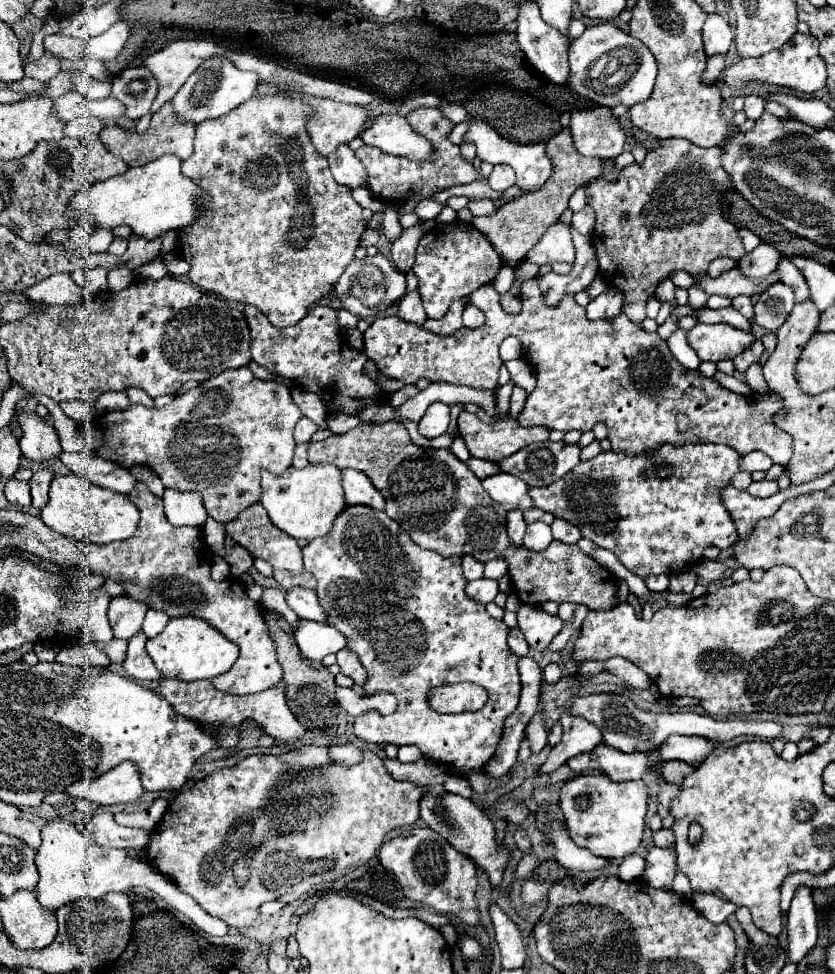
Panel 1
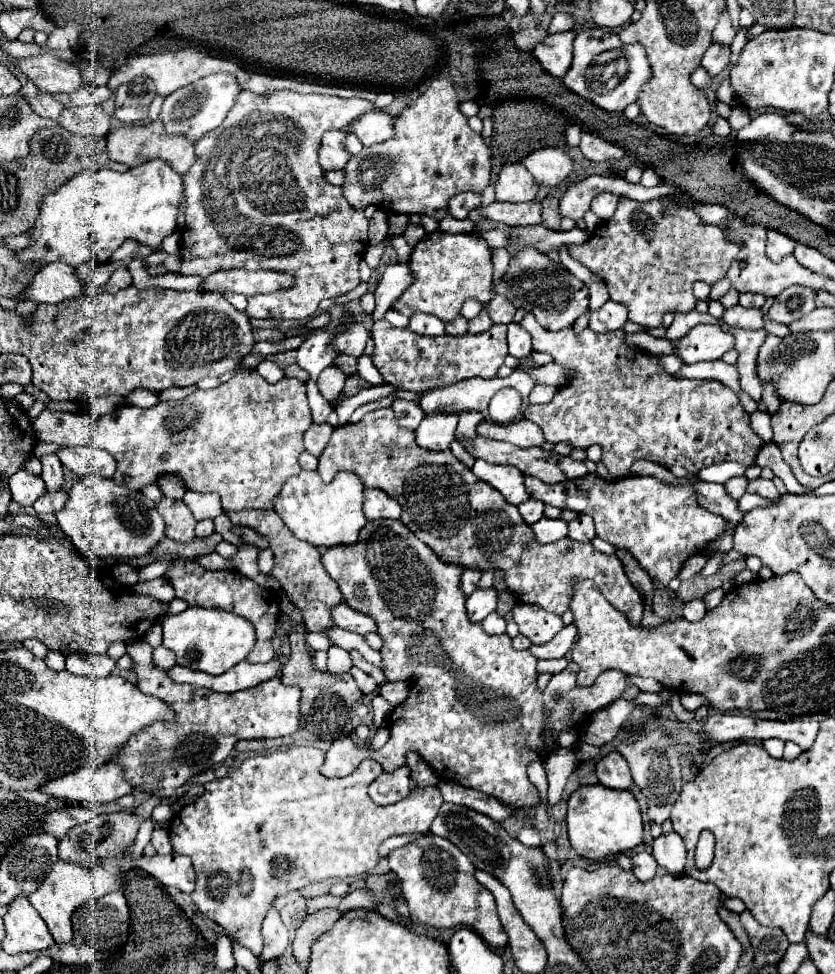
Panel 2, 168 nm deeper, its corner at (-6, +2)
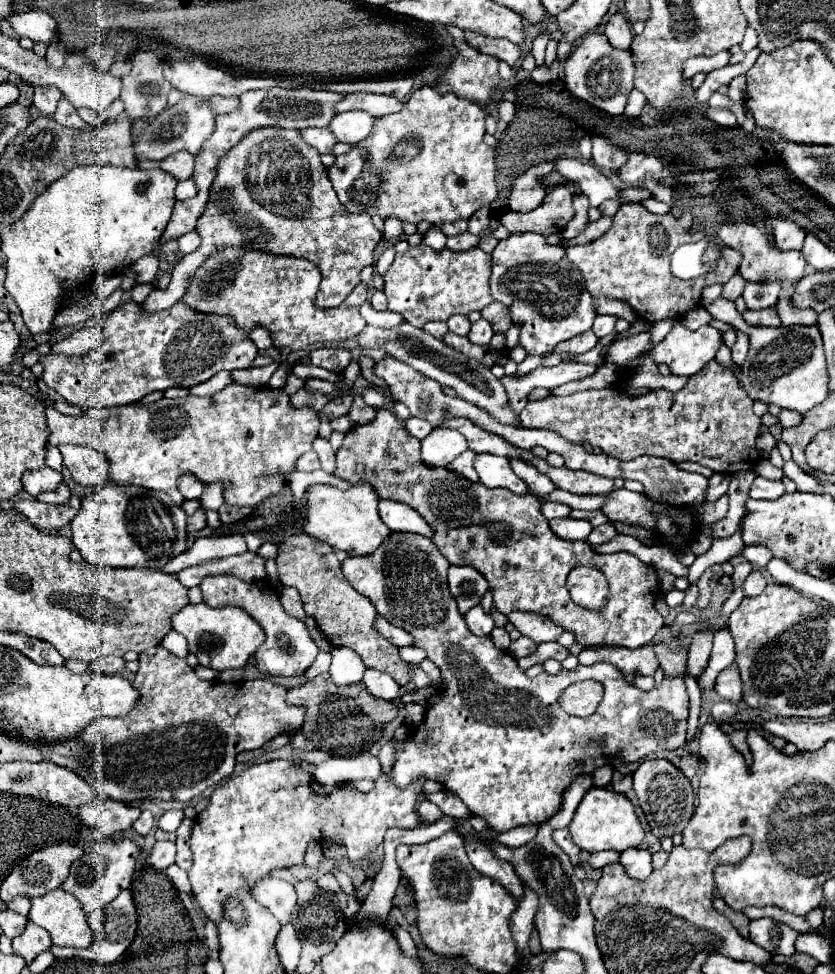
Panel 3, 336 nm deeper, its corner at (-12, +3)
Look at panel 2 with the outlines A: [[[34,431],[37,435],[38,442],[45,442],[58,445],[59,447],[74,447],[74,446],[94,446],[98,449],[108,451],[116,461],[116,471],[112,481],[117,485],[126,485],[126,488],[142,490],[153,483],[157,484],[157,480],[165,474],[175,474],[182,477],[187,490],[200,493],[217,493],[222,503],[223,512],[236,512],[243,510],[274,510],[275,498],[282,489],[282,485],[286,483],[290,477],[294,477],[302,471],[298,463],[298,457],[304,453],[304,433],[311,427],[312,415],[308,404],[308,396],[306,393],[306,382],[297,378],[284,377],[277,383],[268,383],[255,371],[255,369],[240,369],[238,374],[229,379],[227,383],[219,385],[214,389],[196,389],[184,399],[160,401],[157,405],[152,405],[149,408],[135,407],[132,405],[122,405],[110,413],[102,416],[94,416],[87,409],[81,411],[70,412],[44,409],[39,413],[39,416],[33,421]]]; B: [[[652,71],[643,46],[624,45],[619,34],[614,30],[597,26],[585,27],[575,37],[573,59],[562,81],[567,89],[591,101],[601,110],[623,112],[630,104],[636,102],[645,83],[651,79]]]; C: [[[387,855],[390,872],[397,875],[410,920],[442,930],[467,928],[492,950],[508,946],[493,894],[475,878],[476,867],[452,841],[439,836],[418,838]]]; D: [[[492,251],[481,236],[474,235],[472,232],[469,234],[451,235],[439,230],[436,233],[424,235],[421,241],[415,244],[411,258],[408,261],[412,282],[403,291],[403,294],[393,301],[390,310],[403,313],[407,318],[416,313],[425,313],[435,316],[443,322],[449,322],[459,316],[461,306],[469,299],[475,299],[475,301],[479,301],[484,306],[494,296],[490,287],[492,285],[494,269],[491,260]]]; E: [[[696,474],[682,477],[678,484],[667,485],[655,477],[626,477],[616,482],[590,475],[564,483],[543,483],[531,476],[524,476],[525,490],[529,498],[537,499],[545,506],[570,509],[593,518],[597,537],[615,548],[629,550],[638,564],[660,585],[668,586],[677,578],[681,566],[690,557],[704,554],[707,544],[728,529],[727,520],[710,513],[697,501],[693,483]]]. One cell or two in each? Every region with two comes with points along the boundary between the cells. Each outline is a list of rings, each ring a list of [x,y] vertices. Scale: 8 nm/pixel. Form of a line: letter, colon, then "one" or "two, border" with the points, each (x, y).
A: one
B: one
C: one
D: one
E: one

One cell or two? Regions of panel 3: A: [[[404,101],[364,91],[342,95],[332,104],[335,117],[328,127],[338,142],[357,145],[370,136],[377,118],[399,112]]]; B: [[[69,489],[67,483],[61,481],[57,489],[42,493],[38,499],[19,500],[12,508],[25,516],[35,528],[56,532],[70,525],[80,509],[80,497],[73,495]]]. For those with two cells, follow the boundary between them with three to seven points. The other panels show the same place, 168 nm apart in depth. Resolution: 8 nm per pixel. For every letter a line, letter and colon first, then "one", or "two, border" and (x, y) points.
A: two, border (335, 115), (343, 111), (364, 110), (376, 118)
B: two, border (72, 494), (66, 502), (57, 504), (37, 499)

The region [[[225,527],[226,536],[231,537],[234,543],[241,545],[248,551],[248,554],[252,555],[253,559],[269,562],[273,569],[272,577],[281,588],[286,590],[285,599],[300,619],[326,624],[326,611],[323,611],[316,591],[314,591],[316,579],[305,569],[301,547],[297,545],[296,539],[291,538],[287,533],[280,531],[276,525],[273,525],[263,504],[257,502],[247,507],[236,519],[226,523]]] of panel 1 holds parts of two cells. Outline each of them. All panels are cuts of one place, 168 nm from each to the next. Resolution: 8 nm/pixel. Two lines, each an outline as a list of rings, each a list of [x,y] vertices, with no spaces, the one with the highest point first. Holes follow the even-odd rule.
[[[260,502],[254,503],[242,511],[236,519],[225,524],[226,536],[231,537],[234,543],[241,545],[253,559],[261,559],[269,562],[273,569],[275,581],[279,583],[284,590],[291,590],[291,587],[301,586],[303,588],[314,590],[316,579],[306,571],[302,549],[297,545],[297,541],[287,533],[280,531],[276,525],[273,525],[266,509]]]
[[[301,586],[291,587],[291,590],[286,590],[285,599],[300,619],[326,624],[326,611],[320,606],[316,591]]]

